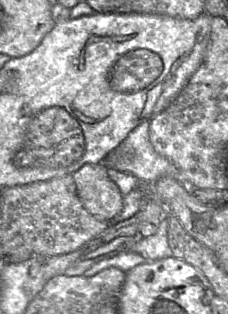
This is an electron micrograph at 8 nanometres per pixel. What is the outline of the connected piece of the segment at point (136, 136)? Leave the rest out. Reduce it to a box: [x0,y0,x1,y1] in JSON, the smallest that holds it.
[113,120,179,183]

